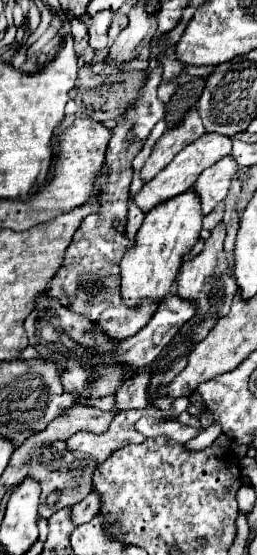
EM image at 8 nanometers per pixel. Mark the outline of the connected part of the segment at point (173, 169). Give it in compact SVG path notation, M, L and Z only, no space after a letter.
M206 132L206 134L202 134L200 138L196 138L194 142L190 142L186 148L182 148L182 150L172 158L172 162L170 162L164 170L160 170L160 172L158 172L150 182L146 182L144 188L136 194L134 200L136 200L138 208L140 208L142 212L148 212L148 210L154 208L158 202L164 202L164 200L170 198L170 196L176 196L176 194L186 192L186 190L196 182L198 174L200 174L204 168L208 168L208 166L212 166L214 162L218 162L218 158L230 154L232 142L234 142L232 136L222 136L222 134L214 134L214 132Z

